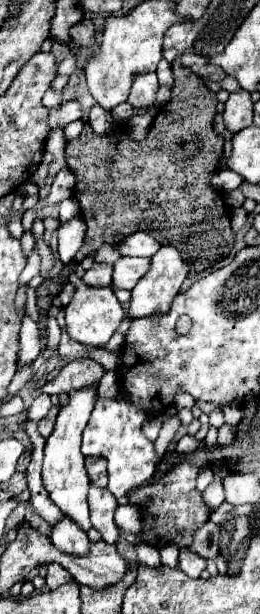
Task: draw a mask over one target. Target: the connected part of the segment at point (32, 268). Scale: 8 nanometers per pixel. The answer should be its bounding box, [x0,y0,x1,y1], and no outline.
[20,250,40,286]

